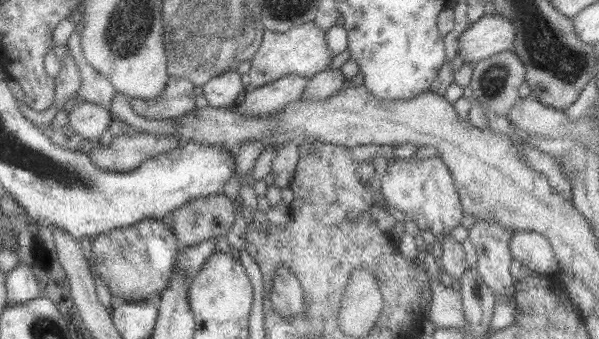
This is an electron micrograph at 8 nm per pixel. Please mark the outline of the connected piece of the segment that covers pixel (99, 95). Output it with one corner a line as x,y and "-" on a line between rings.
76,32
71,33
66,47
76,64
76,69
79,70
81,78
80,86
72,96
76,101
89,102
108,111
115,88
106,80
105,76
100,76
100,74
88,66
88,63
83,58
82,49
80,49
80,36

